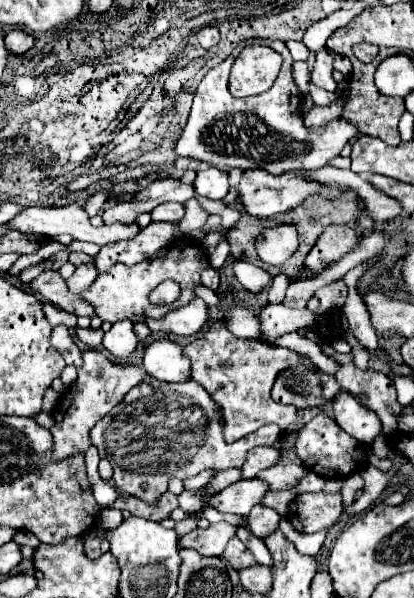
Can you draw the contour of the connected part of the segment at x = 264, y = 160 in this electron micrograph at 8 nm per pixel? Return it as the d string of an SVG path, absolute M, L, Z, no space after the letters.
M274 40L272 48L282 54L284 62L274 86L254 96L254 100L236 100L228 92L228 74L234 58L246 46L238 44L234 52L218 66L206 72L196 94L188 124L182 138L176 144L178 156L196 158L212 166L238 166L238 168L262 168L272 174L284 174L288 170L316 170L326 166L332 158L340 156L342 148L360 134L360 130L344 120L332 120L320 128L306 128L300 112L294 108L292 86L292 56L284 42Z

